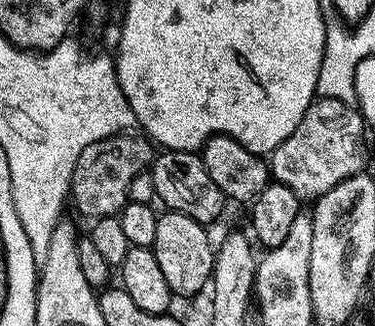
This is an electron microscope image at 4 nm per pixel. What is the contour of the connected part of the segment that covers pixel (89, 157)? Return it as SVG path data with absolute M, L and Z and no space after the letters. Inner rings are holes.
M140 133L115 135L102 141L94 141L94 145L86 145L86 149L82 149L82 157L78 157L78 165L74 165L71 206L76 206L88 221L111 215L119 216L120 210L130 201L130 181L134 181L138 173L149 170L153 162L153 144Z

